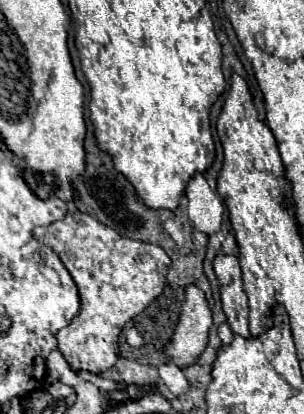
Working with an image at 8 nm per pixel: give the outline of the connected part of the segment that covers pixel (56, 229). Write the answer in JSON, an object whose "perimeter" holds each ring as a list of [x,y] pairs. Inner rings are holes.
{"perimeter":[[[68,213],[62,221],[54,221],[48,227],[36,227],[34,237],[52,247],[62,259],[80,293],[80,313],[72,323],[58,331],[58,349],[74,371],[104,373],[108,371],[118,355],[118,337],[122,327],[136,315],[140,315],[164,289],[170,257],[162,247],[142,241],[120,237],[114,229],[100,225],[88,213]],[[148,255],[150,267],[142,269],[140,261]]]}

